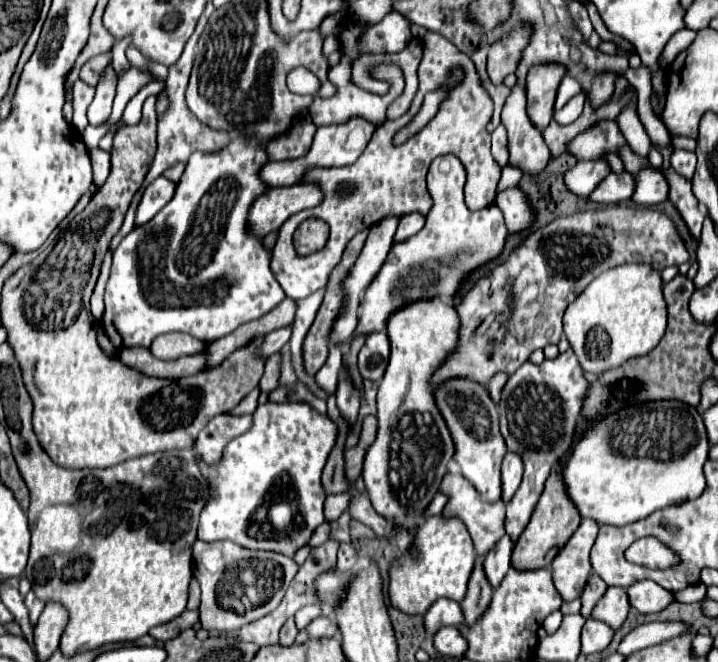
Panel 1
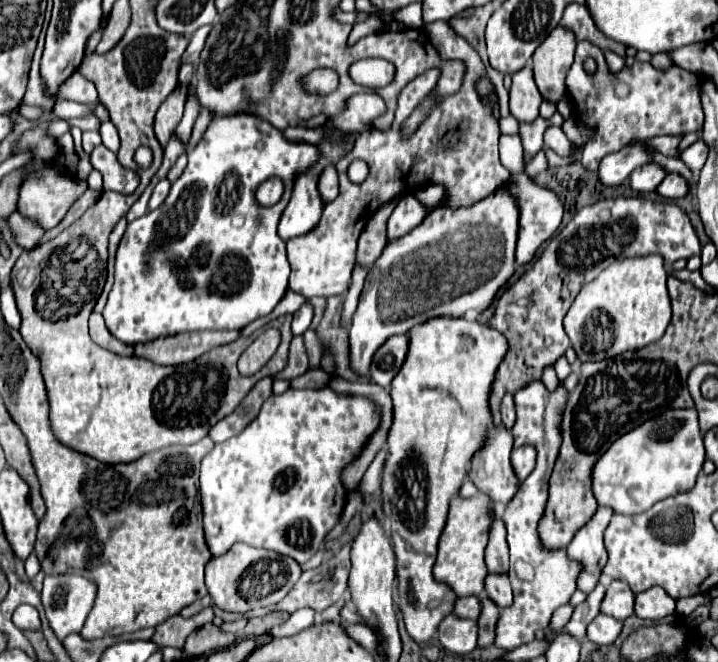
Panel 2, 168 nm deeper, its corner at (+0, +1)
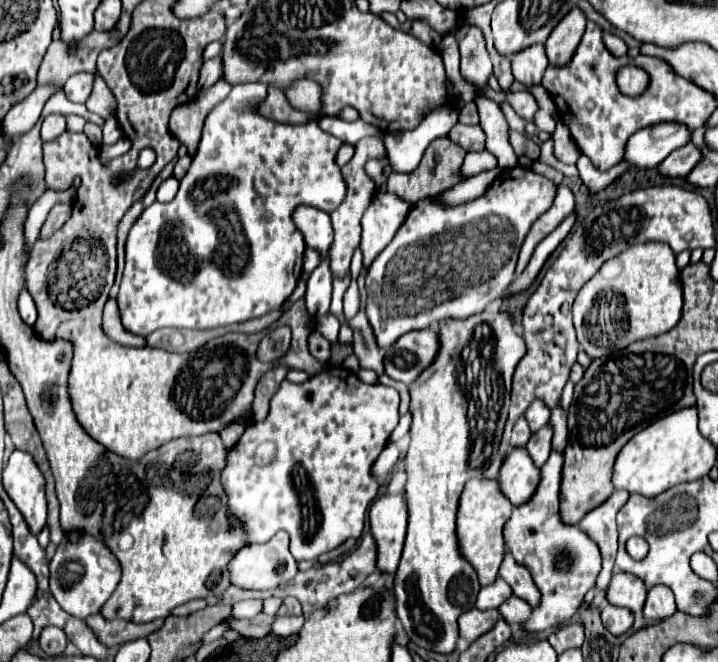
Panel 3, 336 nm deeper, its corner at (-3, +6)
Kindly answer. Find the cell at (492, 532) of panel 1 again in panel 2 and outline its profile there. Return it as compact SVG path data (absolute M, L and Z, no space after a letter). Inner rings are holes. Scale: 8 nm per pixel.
M495 511L491 515L489 543L485 547L485 563L491 573L509 571L509 547L507 547L507 539L505 539L505 525Z

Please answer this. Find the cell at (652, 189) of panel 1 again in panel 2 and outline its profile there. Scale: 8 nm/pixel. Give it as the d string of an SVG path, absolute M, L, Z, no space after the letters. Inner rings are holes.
M669 173L655 189L657 195L665 197L665 199L679 199L679 197L685 197L687 195L687 181L677 175L677 173Z

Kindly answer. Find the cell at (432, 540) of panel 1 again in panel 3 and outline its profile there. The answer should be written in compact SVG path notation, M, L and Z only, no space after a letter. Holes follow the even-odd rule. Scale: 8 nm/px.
M472 478L466 482L464 492L460 496L460 508L458 508L458 540L462 546L464 558L474 566L478 572L480 584L486 586L494 582L498 576L498 568L502 564L502 558L506 554L506 544L502 538L502 528L506 520L512 514L510 500L502 494L498 480L490 478Z

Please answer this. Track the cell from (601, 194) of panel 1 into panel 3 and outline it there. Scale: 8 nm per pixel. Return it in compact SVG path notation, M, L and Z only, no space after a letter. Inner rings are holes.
M688 144L688 146L682 146L678 150L674 150L660 166L660 174L664 176L670 176L670 178L676 178L676 176L688 176L690 170L702 160L702 150L694 144Z

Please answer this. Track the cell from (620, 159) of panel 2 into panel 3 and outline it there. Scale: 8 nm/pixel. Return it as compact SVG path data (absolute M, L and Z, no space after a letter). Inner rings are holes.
M662 122L638 130L626 146L626 158L634 162L636 168L656 168L664 158L690 142L692 130L678 122Z

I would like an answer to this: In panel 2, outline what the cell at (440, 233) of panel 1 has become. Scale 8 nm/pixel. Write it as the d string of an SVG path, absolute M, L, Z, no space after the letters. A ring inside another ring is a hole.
M499 187L495 195L489 195L475 207L433 209L419 227L389 243L375 265L369 269L363 293L359 297L359 307L353 315L349 327L349 365L359 377L367 377L369 363L377 347L381 347L391 335L407 333L415 323L425 323L437 315L463 317L467 309L485 311L497 291L515 271L515 241L519 229L519 209L515 199Z

